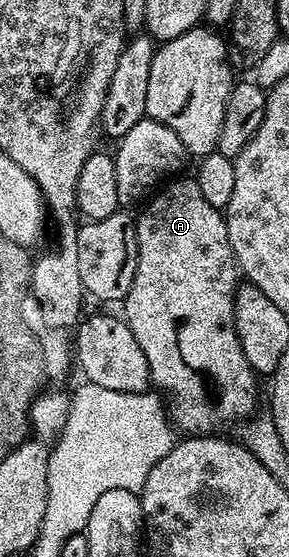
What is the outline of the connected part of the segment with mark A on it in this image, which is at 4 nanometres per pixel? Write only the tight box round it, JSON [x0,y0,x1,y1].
[122,178,258,436]

